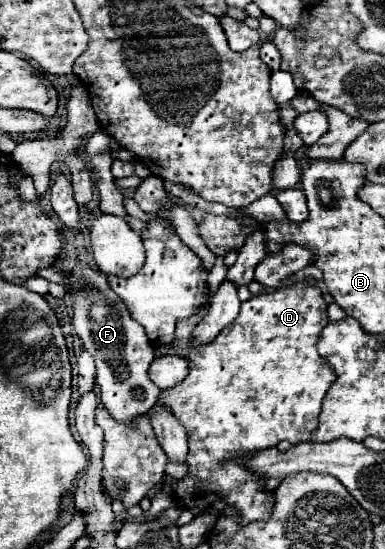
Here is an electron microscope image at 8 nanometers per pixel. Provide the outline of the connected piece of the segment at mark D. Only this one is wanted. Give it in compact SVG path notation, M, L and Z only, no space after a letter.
M298 282L290 288L278 288L272 294L256 294L248 302L242 302L238 318L226 332L218 334L212 344L190 352L188 378L160 392L160 400L172 408L172 412L188 430L188 474L178 480L174 490L174 504L178 508L190 510L194 516L198 516L216 500L224 500L238 510L242 518L240 526L246 526L254 520L268 520L272 516L274 496L270 490L266 490L266 478L246 466L224 466L224 462L252 456L258 450L274 448L282 440L288 440L290 444L312 442L312 432L318 428L322 398L336 380L334 370L326 364L316 348L322 328L328 324L326 310L328 304L322 292L306 282Z

